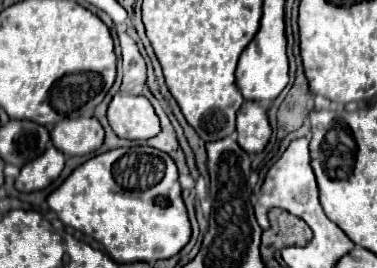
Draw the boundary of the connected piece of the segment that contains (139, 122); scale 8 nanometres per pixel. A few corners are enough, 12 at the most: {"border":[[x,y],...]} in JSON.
{"border":[[116,94],[108,122],[116,136],[146,140],[160,120],[144,96]]}

